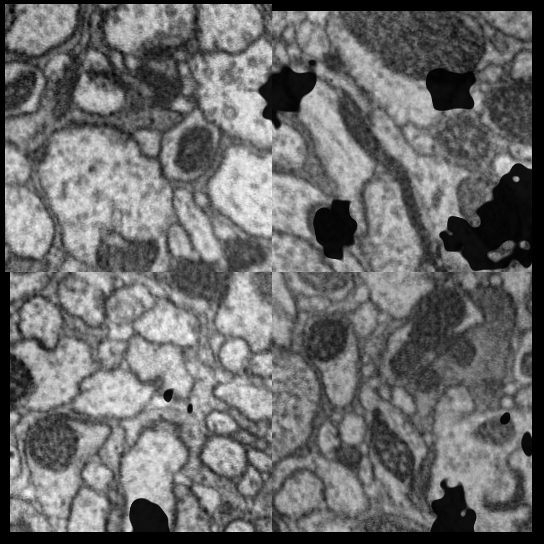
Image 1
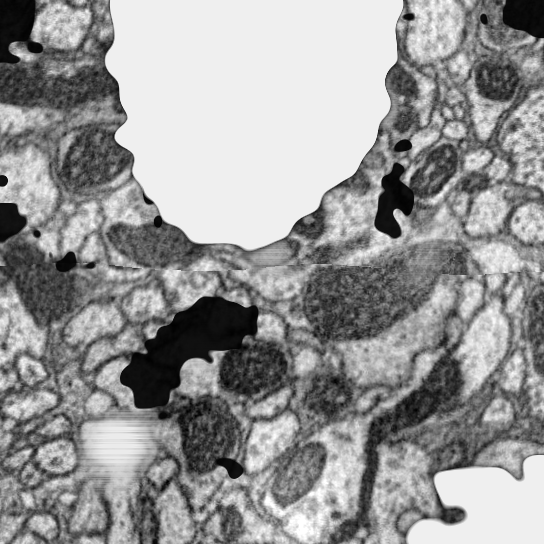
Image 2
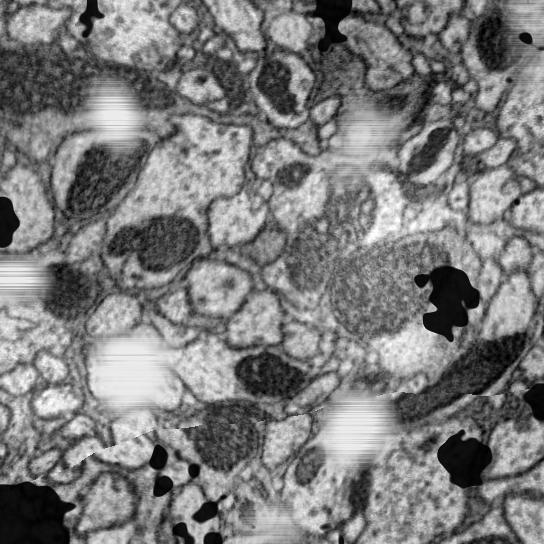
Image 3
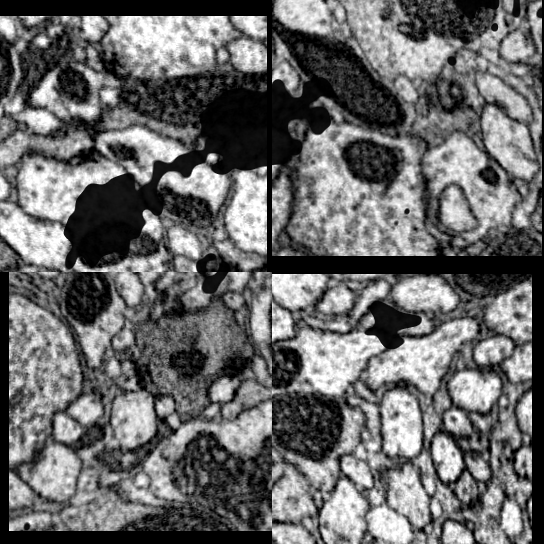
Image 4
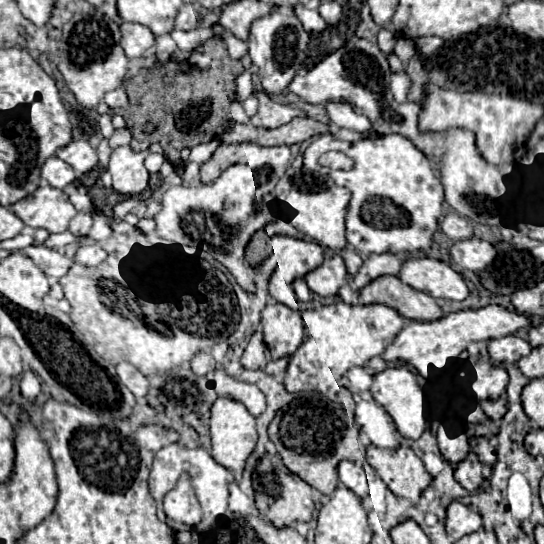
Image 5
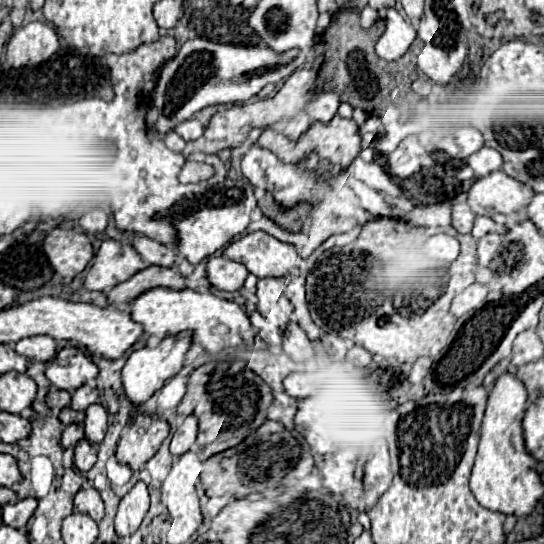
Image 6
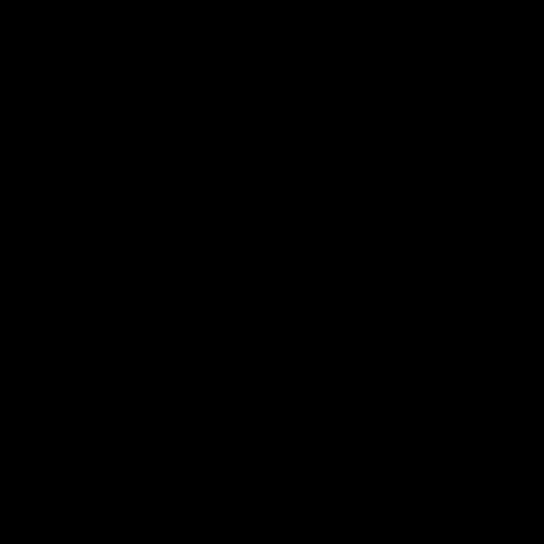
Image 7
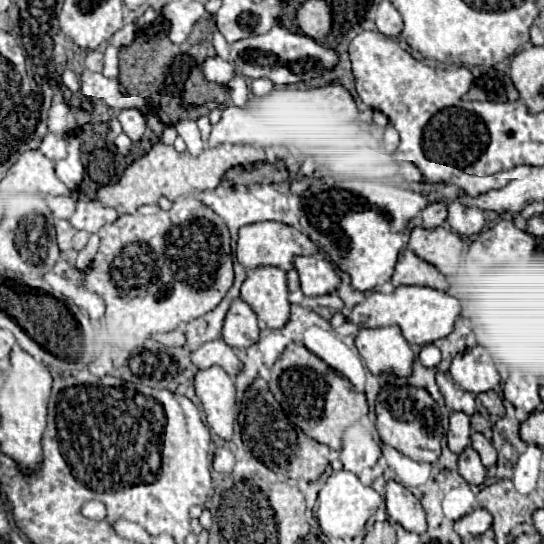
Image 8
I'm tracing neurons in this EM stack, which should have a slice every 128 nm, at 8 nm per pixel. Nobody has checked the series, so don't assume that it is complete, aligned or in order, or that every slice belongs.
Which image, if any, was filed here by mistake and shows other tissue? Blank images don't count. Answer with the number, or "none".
none

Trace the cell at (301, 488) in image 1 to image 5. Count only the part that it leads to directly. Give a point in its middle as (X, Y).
(0, 225)

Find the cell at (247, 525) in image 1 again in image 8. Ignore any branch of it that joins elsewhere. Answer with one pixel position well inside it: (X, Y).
(479, 522)

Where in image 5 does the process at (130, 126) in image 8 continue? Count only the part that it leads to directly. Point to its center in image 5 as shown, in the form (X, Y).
(130, 177)

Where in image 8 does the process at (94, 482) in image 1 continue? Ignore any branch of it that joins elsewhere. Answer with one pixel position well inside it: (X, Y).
(360, 452)

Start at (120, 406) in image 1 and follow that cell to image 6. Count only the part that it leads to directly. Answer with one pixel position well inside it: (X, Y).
(107, 333)

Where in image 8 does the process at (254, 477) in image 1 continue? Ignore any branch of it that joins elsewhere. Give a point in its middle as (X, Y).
(471, 468)

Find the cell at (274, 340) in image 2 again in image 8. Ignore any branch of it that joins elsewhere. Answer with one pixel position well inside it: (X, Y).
(241, 330)

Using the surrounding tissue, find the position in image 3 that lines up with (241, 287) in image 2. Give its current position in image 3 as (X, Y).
(260, 298)

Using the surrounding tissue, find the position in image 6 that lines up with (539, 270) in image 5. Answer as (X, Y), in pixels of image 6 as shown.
(7, 266)

